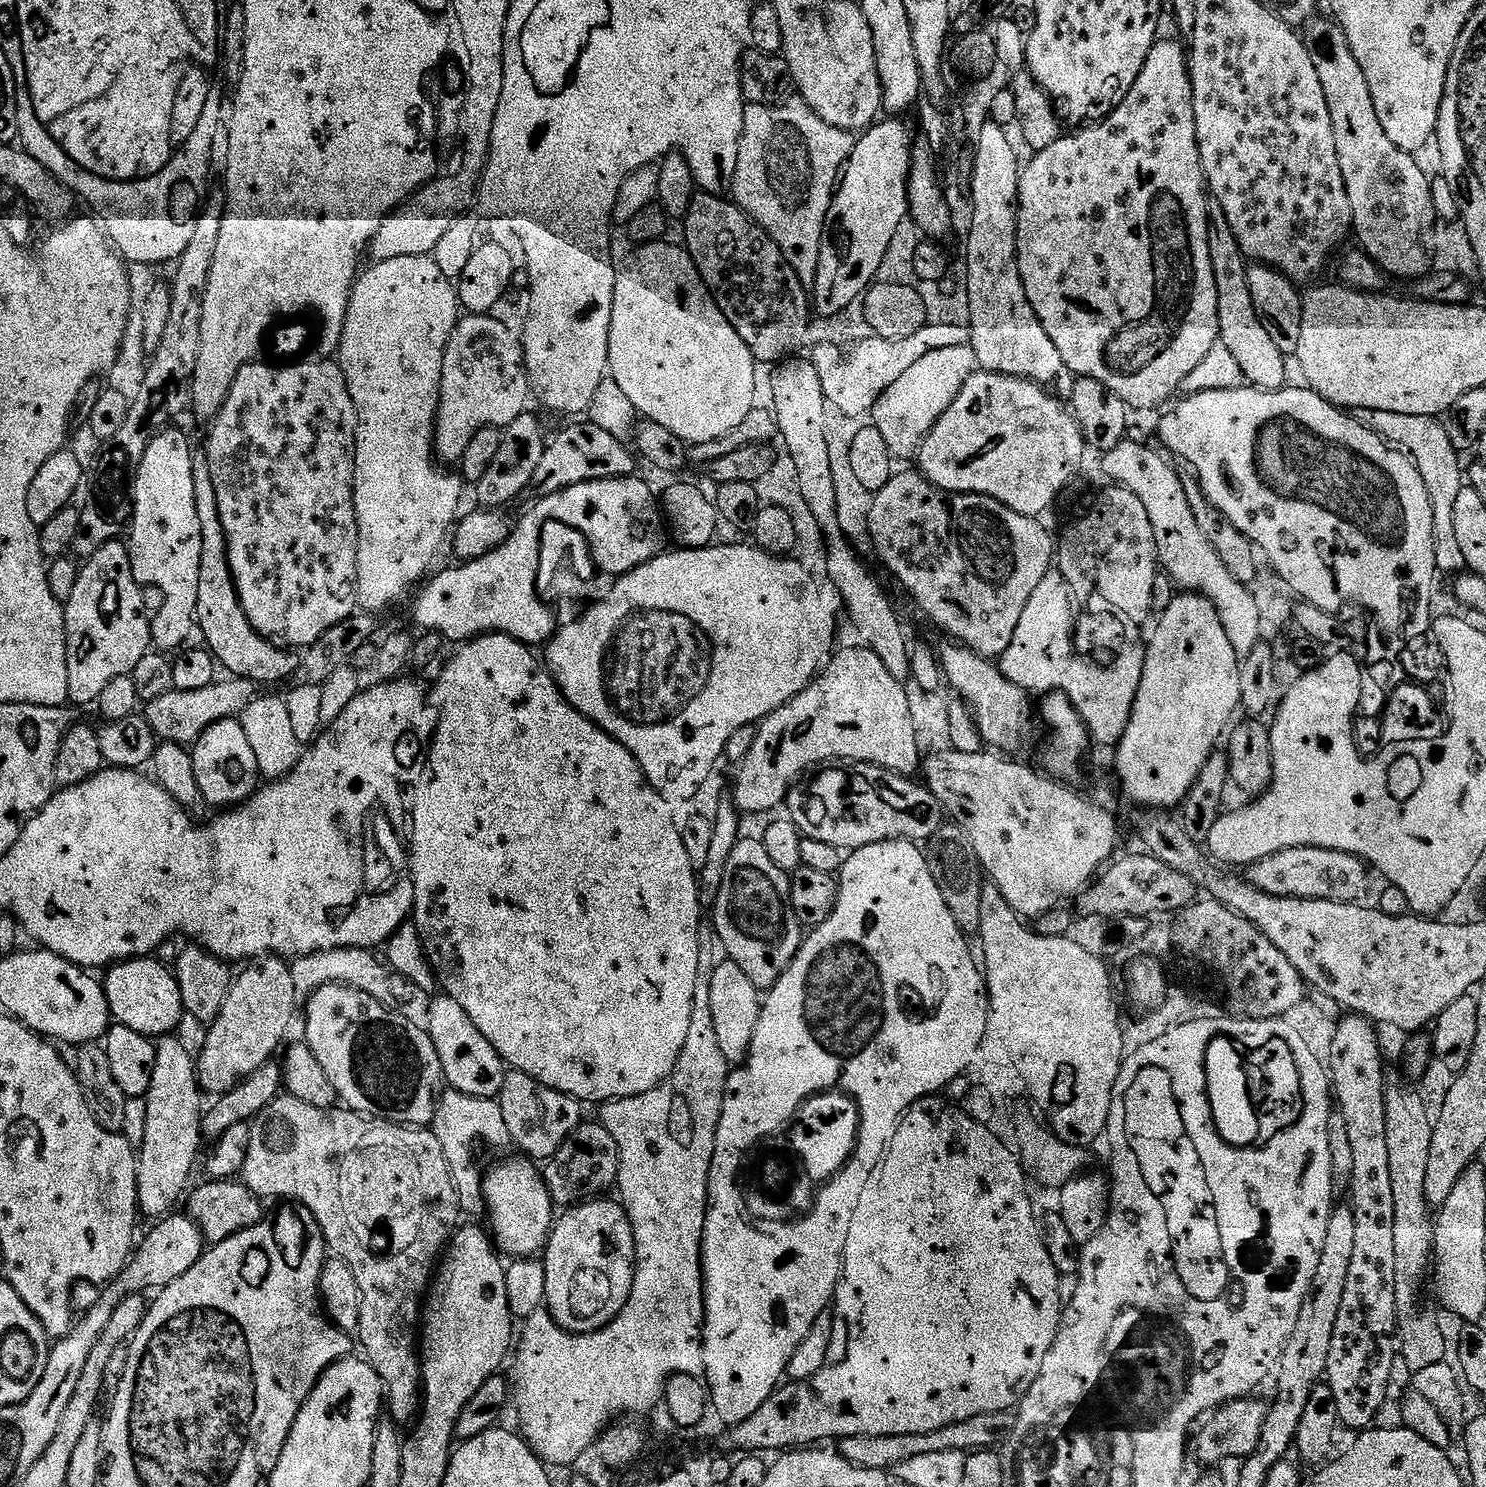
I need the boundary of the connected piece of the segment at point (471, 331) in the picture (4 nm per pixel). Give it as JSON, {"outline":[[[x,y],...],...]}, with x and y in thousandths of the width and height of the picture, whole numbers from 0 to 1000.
{"outline":[[[315,211],[308,215],[297,243],[292,297],[294,307],[299,313],[309,313],[311,305],[314,305],[314,300],[316,300],[322,289],[338,289],[353,277],[355,269],[357,262],[351,227],[330,211]]]}

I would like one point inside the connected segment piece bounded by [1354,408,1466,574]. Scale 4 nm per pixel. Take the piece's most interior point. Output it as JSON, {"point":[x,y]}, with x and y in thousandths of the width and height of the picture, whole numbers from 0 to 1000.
{"point":[958,295]}

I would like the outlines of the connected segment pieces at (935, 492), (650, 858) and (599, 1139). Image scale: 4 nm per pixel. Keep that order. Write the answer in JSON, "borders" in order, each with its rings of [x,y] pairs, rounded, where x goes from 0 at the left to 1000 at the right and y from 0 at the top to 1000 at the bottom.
{"borders":[[[[604,317],[589,331],[585,347],[586,368],[590,368],[598,385],[614,400],[614,403],[643,432],[663,443],[672,443],[682,430],[688,410],[699,391],[709,382],[709,360],[697,347],[688,347],[666,334],[635,331],[618,317]]],[[[329,425],[326,427],[320,428],[312,434],[312,436],[299,450],[296,452],[296,458],[293,460],[293,471],[296,473],[296,485],[293,485],[291,499],[288,504],[287,512],[287,525],[284,534],[284,540],[279,542],[279,621],[281,628],[285,634],[285,640],[290,648],[291,652],[295,664],[306,674],[316,682],[319,690],[324,693],[327,701],[335,706],[335,709],[339,712],[340,716],[343,719],[357,722],[365,730],[370,730],[382,737],[386,737],[387,740],[395,741],[396,740],[399,744],[403,744],[410,740],[418,740],[425,737],[431,737],[435,736],[435,733],[440,733],[450,724],[459,709],[459,703],[462,703],[462,695],[464,695],[464,686],[467,682],[467,666],[471,657],[471,625],[472,619],[472,611],[471,609],[471,596],[470,594],[469,584],[466,584],[464,577],[462,575],[462,569],[459,569],[458,563],[458,555],[455,554],[452,549],[453,541],[448,538],[445,533],[439,529],[438,526],[433,522],[433,518],[431,517],[431,513],[410,494],[408,494],[397,483],[394,483],[378,465],[374,460],[371,453],[369,451],[365,446],[361,445],[361,441],[357,435],[350,432],[345,428],[340,428],[338,425]]],[[[403,755],[391,755],[390,758],[387,759],[384,763],[384,765],[381,765],[381,768],[378,768],[378,771],[373,775],[371,780],[365,783],[365,790],[369,802],[371,806],[372,810],[376,811],[378,813],[382,814],[388,810],[392,810],[394,807],[400,807],[407,804],[406,802],[410,798],[414,797],[416,792],[416,787],[417,786],[417,777],[416,776],[416,768],[413,768],[410,760],[408,760],[406,757]]]]}

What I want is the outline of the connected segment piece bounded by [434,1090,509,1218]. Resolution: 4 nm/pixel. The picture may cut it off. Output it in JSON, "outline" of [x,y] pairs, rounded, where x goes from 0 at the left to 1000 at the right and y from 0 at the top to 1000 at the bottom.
{"outline":[[[299,733],[296,737],[296,743],[293,747],[292,761],[295,768],[297,768],[297,776],[300,776],[300,781],[304,787],[307,800],[310,804],[310,816],[320,819],[326,814],[324,788],[320,786],[320,769],[329,769],[331,772],[336,772],[343,769],[341,754],[338,752],[338,744],[336,739],[314,737],[306,733]]]}

